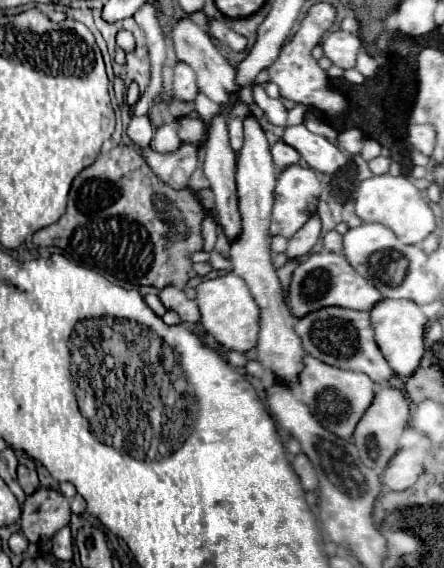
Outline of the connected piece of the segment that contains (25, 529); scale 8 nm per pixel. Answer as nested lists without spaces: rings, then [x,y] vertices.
[[[38,488],[32,496],[26,498],[22,506],[20,532],[26,536],[30,544],[36,544],[42,538],[54,536],[68,522],[70,522],[68,500],[60,492]]]

